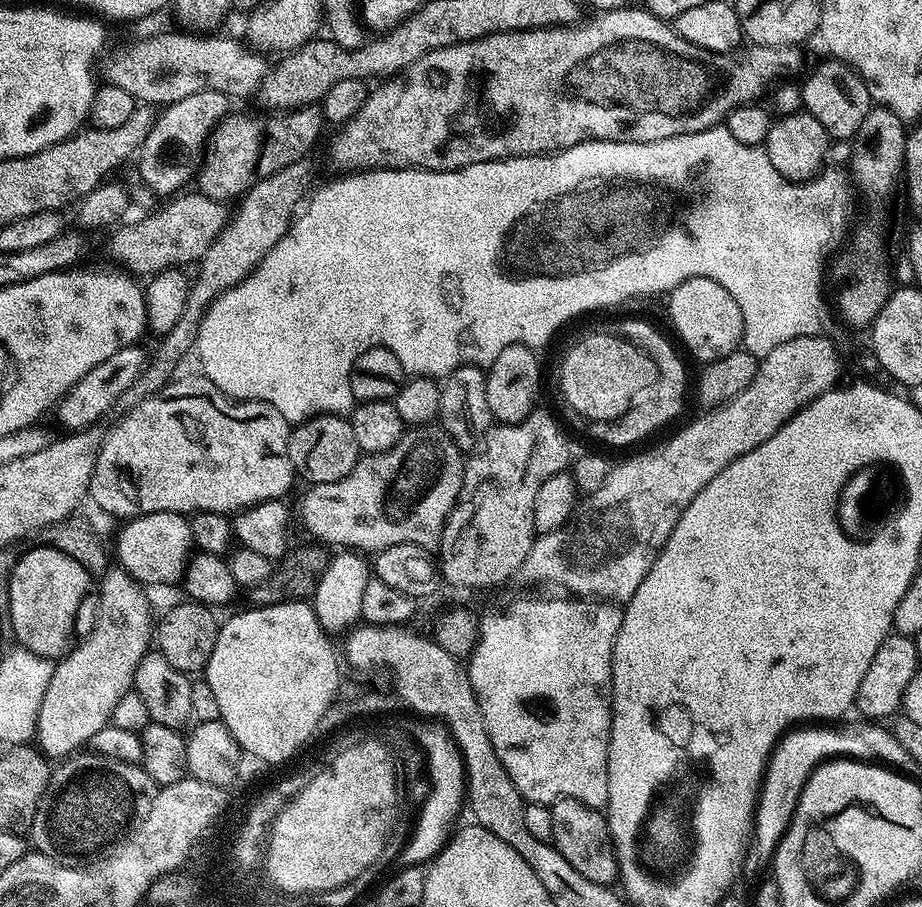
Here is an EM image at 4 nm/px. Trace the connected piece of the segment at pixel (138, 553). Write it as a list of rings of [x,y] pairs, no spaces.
[[[151,512],[145,516],[134,516],[120,532],[116,540],[116,556],[120,559],[119,567],[141,585],[172,584],[183,581],[184,570],[188,566],[190,553],[193,551],[192,526],[187,515],[178,512]]]

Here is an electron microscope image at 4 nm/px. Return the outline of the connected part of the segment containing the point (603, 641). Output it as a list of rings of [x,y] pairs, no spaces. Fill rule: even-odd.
[[[568,598],[572,600],[516,600],[505,606],[501,612],[492,612],[489,616],[481,615],[480,638],[476,648],[467,657],[466,667],[472,689],[476,695],[478,706],[484,715],[484,725],[490,734],[490,742],[514,786],[529,804],[553,805],[557,800],[577,800],[583,804],[600,806],[608,798],[608,743],[612,733],[612,706],[609,689],[612,686],[612,641],[613,625],[596,623],[600,620],[600,612],[595,603],[584,598]]]

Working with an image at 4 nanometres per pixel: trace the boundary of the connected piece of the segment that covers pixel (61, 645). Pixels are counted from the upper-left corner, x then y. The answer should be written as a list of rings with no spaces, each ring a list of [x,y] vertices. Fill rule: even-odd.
[[[35,546],[29,550],[21,551],[20,557],[16,559],[16,565],[12,567],[12,578],[8,590],[8,601],[10,602],[11,635],[20,636],[19,643],[27,646],[32,652],[41,653],[49,658],[65,657],[72,651],[73,645],[77,643],[76,615],[88,596],[88,591],[93,591],[94,577],[84,570],[82,562],[78,562],[57,548],[47,546]]]

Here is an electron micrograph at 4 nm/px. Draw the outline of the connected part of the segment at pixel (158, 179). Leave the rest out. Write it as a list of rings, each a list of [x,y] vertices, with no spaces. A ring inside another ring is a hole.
[[[211,99],[179,100],[167,105],[161,111],[164,113],[161,116],[159,113],[153,119],[152,129],[142,149],[143,155],[139,157],[139,160],[141,159],[140,176],[158,195],[171,197],[188,186],[183,186],[183,184],[188,184],[191,180],[193,183],[202,164],[202,149],[207,145],[209,136],[212,135],[213,121],[221,115],[219,106],[211,104],[208,100]]]

